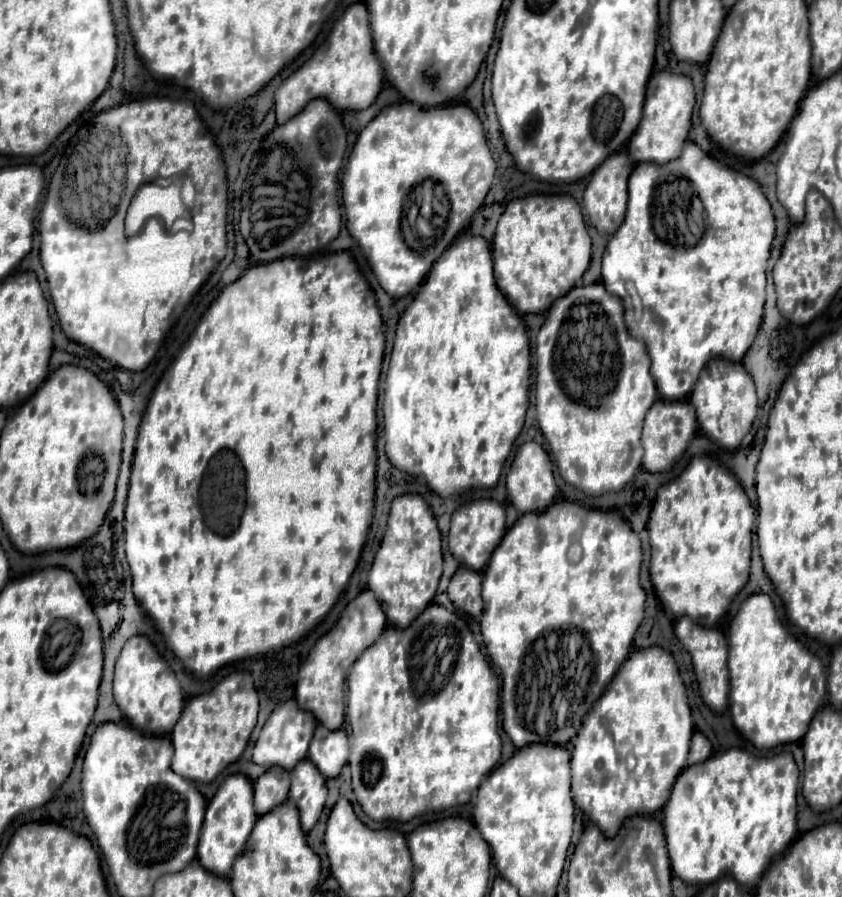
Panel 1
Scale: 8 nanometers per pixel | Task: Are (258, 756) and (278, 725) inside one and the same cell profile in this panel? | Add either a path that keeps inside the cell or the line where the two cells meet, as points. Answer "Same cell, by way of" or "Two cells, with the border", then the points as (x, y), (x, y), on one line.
Same cell, by way of (261, 742)

